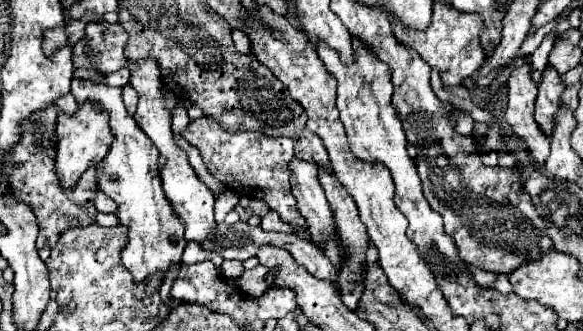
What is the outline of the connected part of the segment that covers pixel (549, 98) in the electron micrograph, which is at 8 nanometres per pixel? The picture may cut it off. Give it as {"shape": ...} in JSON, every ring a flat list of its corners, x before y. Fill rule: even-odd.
{"shape":[[548,64,542,72,542,78,538,82,538,96,536,96,536,122,538,126,550,134,550,116,558,110,558,100,564,90,564,84,560,80,560,74,552,64]]}

